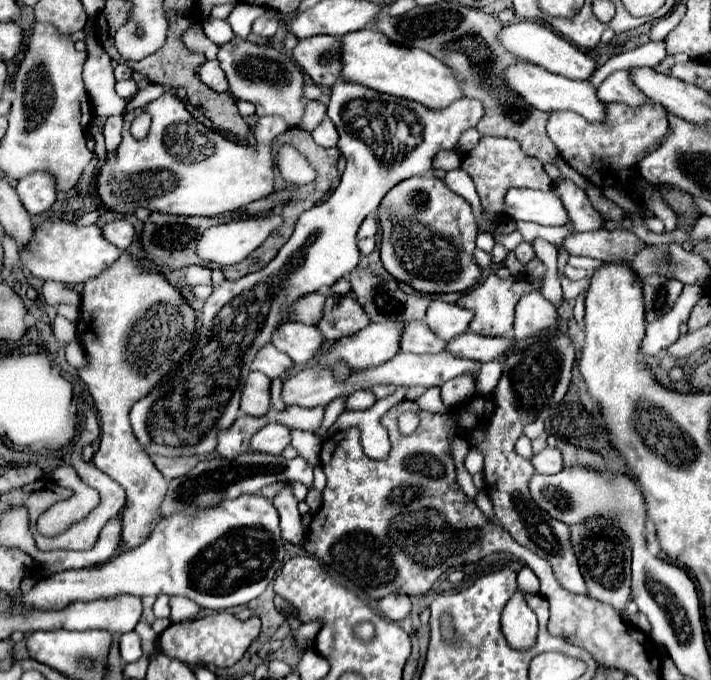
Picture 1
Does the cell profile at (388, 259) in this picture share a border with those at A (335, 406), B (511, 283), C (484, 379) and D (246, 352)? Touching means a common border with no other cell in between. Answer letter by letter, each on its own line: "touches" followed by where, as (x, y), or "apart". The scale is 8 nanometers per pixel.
A: apart
B: touches (472, 287)
C: apart
D: touches (395, 185)

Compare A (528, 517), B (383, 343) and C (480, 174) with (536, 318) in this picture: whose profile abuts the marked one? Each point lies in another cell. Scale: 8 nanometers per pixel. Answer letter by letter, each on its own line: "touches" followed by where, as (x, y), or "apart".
A: touches (546, 330)
B: apart
C: apart

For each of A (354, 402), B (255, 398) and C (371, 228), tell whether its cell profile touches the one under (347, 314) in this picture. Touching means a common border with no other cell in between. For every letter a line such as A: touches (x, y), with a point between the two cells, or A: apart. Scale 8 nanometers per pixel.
A: apart
B: apart
C: apart

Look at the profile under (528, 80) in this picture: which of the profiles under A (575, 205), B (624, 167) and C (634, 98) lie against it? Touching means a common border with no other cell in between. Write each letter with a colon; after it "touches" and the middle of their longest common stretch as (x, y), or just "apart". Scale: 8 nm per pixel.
A: apart
B: touches (583, 116)
C: touches (598, 97)

